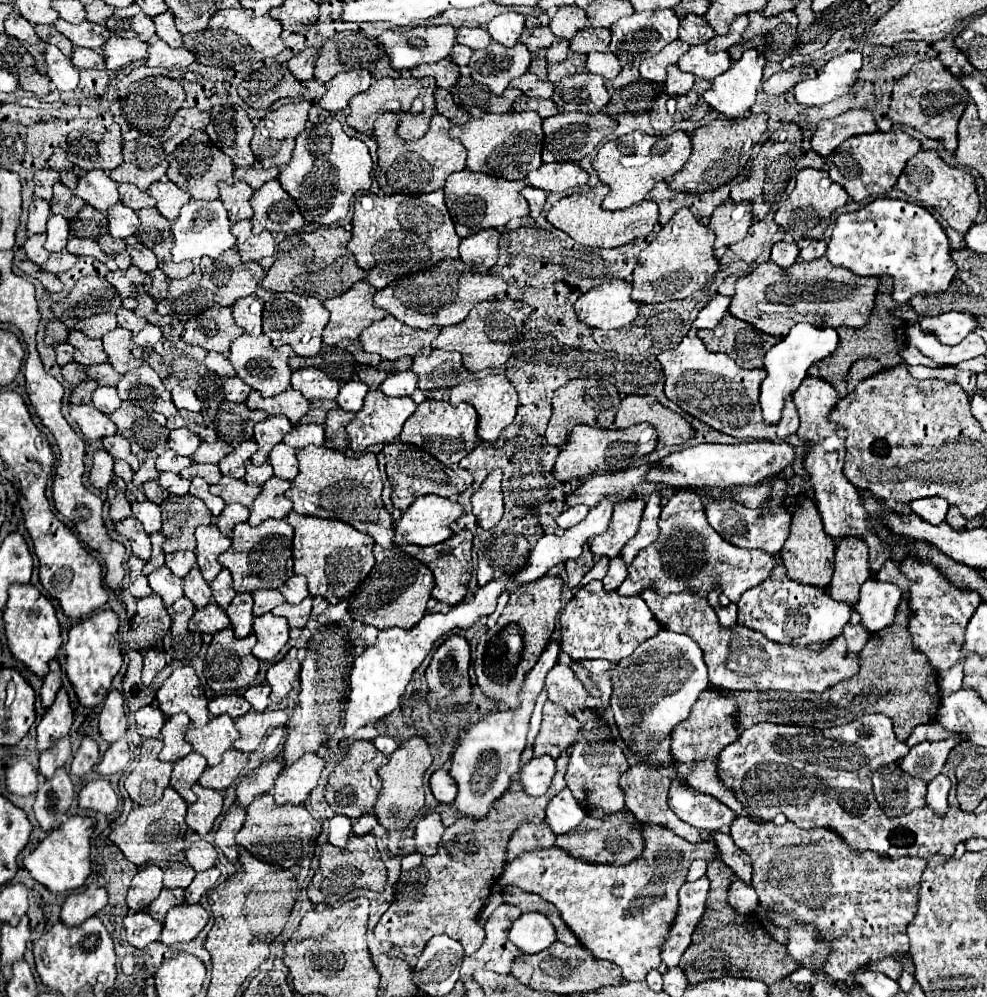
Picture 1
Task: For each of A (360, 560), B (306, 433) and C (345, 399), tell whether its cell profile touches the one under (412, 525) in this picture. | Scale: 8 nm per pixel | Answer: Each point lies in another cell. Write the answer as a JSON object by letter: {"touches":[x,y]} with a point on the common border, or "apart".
{"A":"apart","B":"apart","C":"apart"}

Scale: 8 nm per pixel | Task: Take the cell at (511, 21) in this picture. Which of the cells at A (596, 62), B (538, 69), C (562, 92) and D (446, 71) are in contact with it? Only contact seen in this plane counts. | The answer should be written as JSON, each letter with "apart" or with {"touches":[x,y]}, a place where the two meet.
{"A":"apart","B":"apart","C":"apart","D":"apart"}

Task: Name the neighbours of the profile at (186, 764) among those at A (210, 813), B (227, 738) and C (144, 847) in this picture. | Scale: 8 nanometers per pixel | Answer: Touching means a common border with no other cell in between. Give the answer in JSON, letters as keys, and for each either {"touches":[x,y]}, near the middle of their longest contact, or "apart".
{"A":{"touches":[194,793]},"B":{"touches":[202,755]},"C":{"touches":[179,794]}}

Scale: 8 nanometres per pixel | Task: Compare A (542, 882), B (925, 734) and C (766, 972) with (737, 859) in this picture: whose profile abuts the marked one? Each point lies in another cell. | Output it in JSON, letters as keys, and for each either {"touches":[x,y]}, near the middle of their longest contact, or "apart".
{"A":{"touches":[715,846]},"B":"apart","C":{"touches":[725,864]}}

